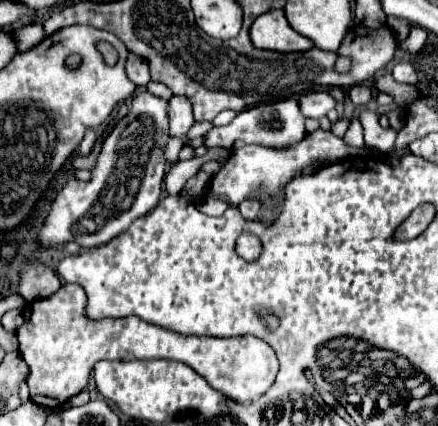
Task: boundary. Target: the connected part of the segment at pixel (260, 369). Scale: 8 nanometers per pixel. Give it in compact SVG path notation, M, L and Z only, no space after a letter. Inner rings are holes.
M67 283L55 295L27 303L23 309L25 323L17 329L19 351L29 365L27 383L31 389L31 401L41 407L61 407L81 393L93 365L101 359L175 359L193 367L213 389L225 393L237 403L259 399L277 377L277 355L265 341L253 335L233 339L185 337L139 317L89 321L85 317L85 301L85 291L79 289L79 285Z

